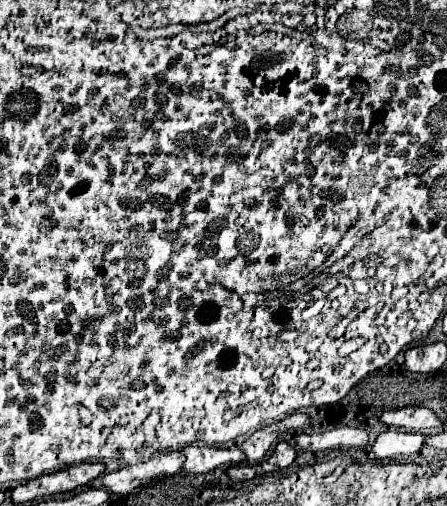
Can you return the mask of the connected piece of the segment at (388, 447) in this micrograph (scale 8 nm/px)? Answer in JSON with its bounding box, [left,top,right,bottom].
[373,429,425,459]

